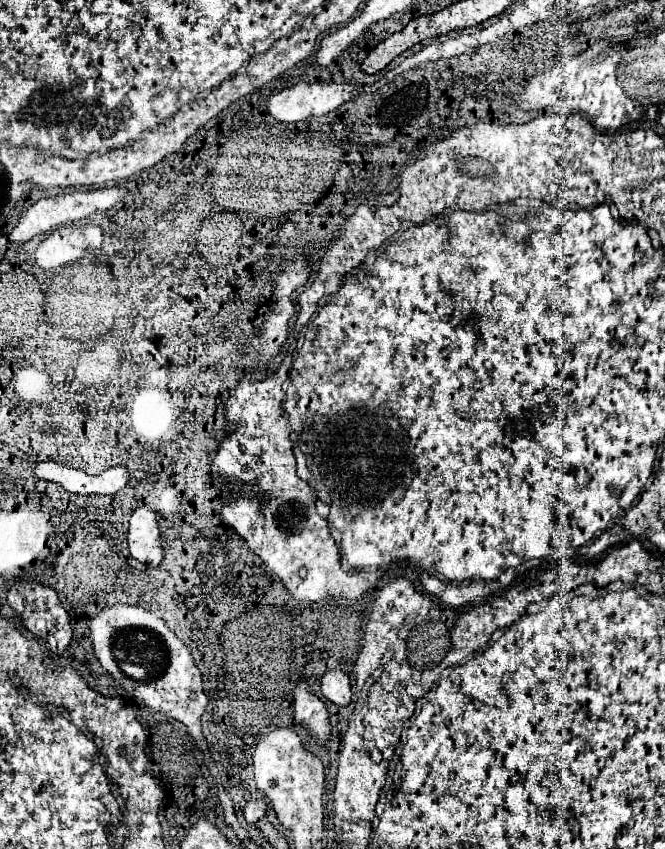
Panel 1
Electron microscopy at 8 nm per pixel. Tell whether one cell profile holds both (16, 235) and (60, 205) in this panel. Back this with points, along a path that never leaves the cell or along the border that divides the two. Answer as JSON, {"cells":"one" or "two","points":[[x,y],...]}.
{"cells":"one","points":[[39,221]]}

